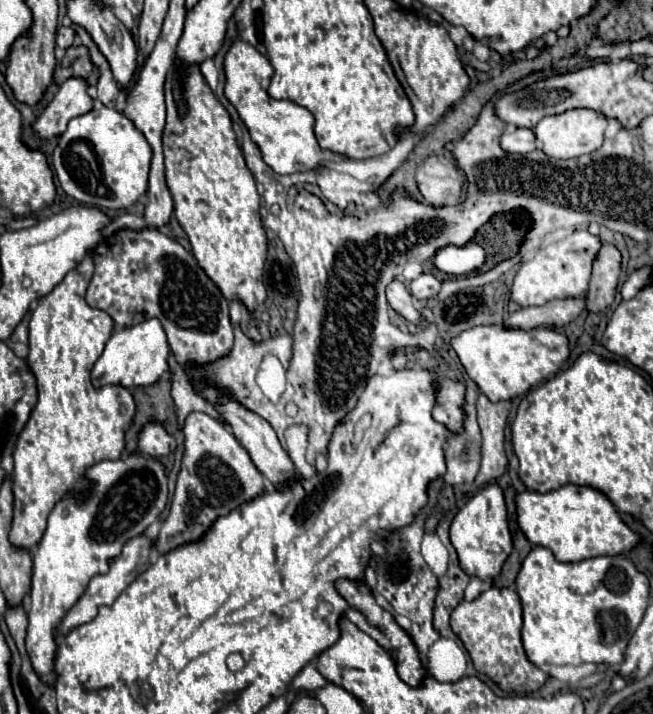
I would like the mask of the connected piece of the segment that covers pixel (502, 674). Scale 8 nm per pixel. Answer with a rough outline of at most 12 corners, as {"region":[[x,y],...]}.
{"region":[[491,587],[451,613],[475,669],[503,691],[549,675],[521,643],[521,599]]}

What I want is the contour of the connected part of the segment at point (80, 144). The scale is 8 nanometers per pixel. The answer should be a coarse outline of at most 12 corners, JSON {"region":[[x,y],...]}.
{"region":[[101,105],[53,151],[63,191],[117,211],[145,195],[149,143]]}

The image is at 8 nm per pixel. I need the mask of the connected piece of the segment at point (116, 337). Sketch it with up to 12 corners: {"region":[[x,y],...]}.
{"region":[[159,319],[123,327],[91,371],[97,387],[153,385],[171,349]]}

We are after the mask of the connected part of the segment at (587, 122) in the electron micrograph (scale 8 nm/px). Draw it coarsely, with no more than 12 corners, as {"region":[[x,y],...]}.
{"region":[[591,109],[543,117],[535,137],[551,159],[575,159],[603,143]]}

